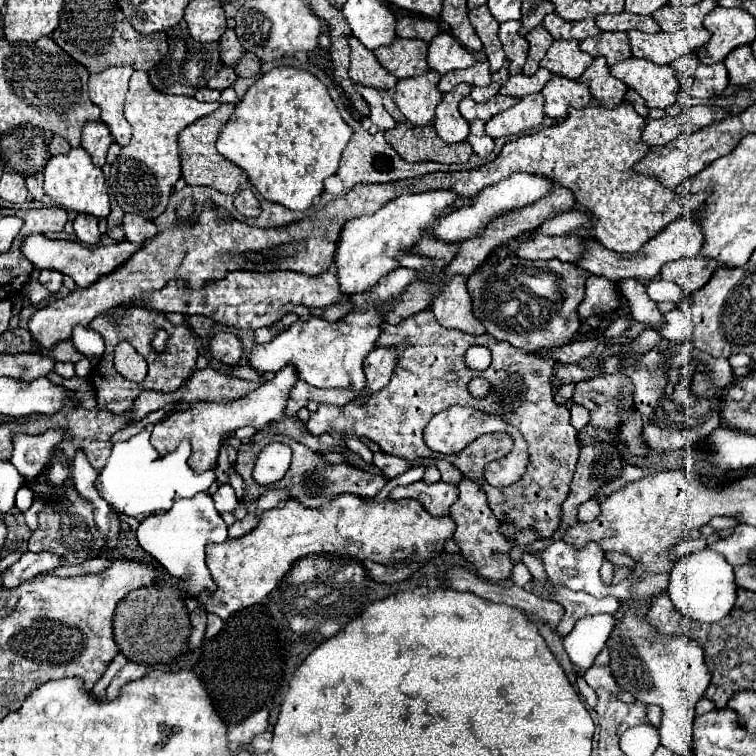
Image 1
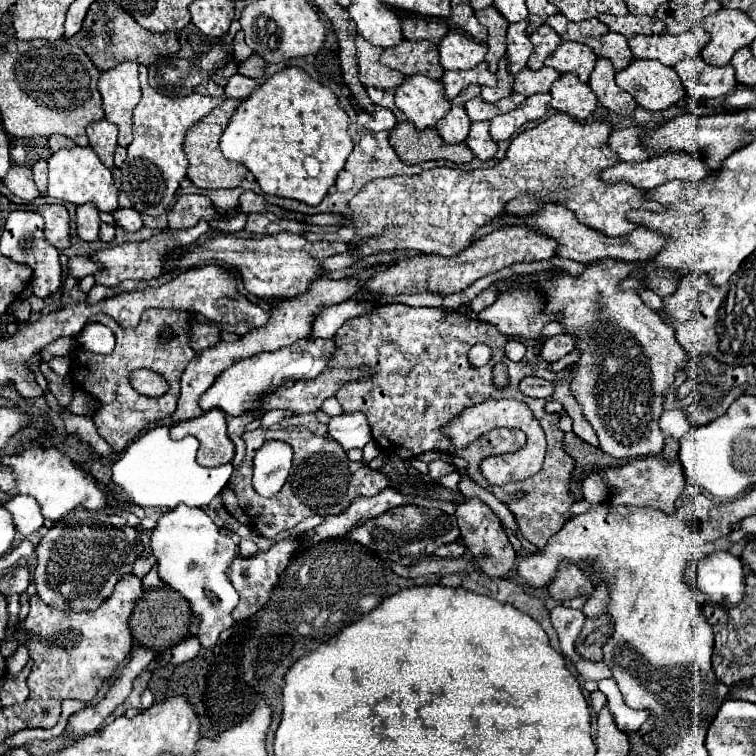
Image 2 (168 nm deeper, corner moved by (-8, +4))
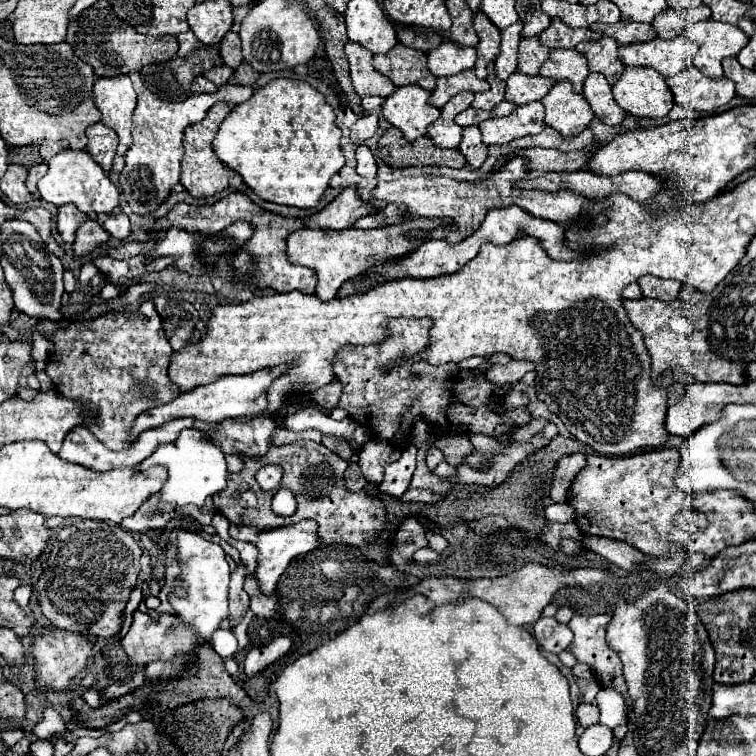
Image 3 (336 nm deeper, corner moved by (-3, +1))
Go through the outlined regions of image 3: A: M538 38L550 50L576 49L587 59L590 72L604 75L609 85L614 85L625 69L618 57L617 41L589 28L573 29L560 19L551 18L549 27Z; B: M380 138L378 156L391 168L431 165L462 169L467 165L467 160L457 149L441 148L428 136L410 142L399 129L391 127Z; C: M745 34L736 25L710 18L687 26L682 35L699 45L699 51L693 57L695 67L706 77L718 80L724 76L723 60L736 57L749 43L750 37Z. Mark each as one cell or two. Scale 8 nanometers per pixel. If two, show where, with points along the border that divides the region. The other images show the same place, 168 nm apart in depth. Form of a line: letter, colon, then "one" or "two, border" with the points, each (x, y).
A: two, border (602, 36), (596, 40), (581, 41), (575, 48)
B: one
C: one

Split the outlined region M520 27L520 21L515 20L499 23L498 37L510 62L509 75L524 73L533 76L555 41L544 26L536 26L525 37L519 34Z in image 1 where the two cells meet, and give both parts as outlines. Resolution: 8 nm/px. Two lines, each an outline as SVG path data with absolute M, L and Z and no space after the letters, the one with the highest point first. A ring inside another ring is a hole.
M515 20L499 23L498 37L504 47L505 56L510 62L508 73L511 76L523 73L529 51L526 38L519 34L520 27L520 21Z
M536 26L536 28L526 33L525 38L529 45L529 51L523 66L523 73L524 75L533 76L539 70L540 62L546 56L546 51L555 41L544 26Z

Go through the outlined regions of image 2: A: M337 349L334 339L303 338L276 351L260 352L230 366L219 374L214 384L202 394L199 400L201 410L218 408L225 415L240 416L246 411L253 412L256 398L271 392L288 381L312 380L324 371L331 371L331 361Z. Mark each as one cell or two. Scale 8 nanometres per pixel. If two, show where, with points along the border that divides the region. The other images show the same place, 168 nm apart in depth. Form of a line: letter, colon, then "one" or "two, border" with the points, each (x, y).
A: one

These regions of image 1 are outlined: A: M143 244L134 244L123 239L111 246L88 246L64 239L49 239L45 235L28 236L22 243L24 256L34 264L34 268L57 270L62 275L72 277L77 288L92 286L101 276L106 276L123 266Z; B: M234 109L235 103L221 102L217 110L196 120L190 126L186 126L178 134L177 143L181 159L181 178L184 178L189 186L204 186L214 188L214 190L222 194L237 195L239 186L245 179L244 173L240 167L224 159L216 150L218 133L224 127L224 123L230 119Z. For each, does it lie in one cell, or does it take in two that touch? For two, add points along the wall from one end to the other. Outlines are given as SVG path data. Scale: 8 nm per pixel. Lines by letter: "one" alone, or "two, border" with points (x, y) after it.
A: one
B: one

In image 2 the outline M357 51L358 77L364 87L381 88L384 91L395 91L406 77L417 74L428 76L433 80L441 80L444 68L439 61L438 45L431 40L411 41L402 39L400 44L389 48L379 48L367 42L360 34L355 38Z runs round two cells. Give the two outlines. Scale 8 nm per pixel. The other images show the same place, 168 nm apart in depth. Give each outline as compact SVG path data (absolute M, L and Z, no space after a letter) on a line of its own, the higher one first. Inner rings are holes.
M360 34L355 38L357 51L358 77L364 87L381 88L384 91L395 91L406 76L399 70L384 65L380 60L383 48L367 42Z
M402 39L397 46L383 49L380 60L406 77L420 74L433 80L441 80L445 71L440 65L438 45L431 40Z

